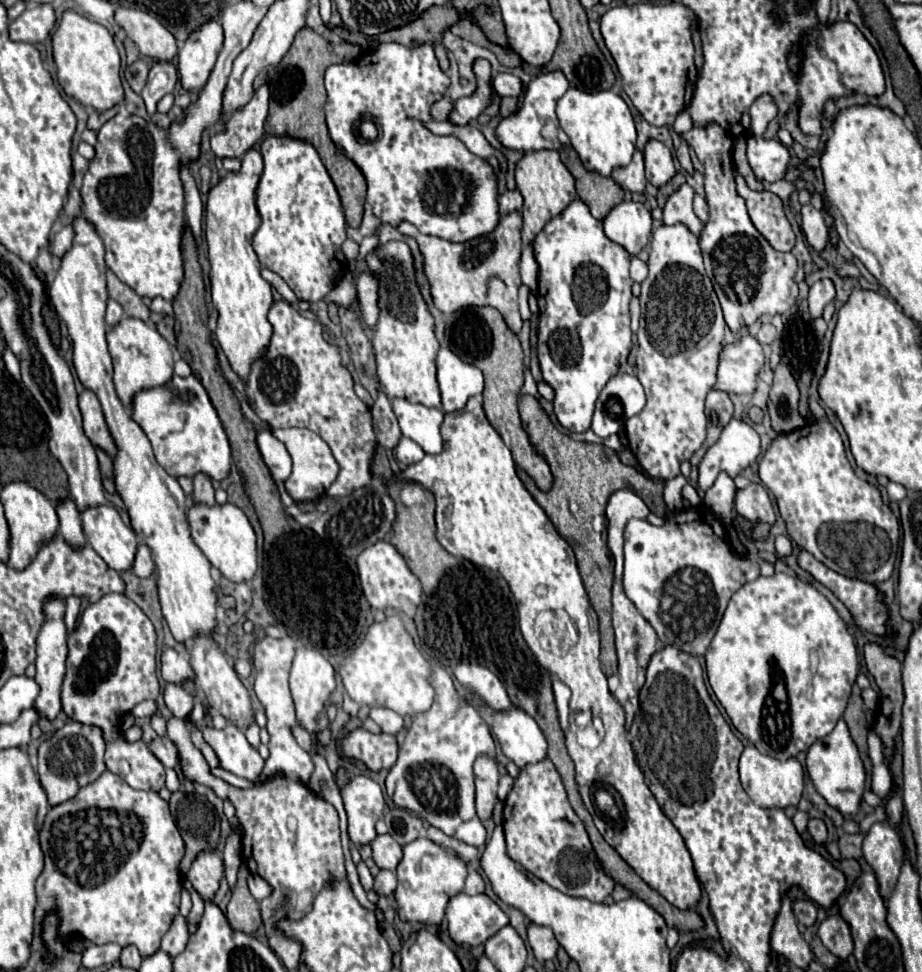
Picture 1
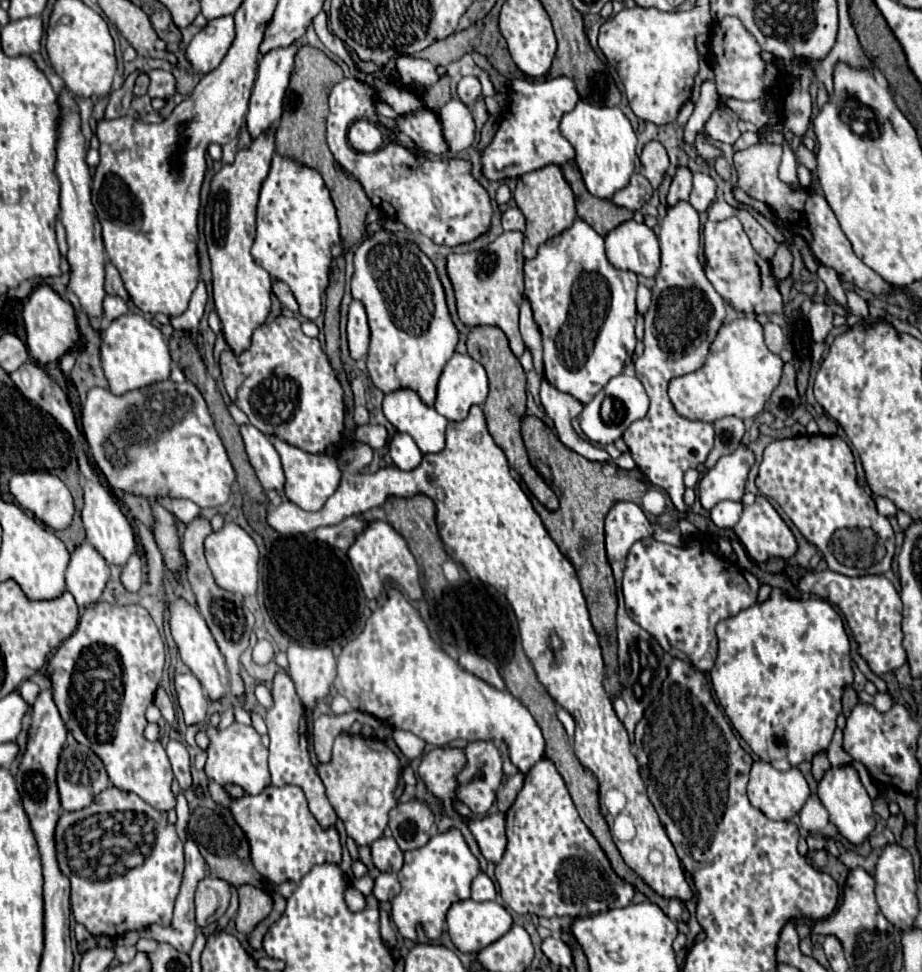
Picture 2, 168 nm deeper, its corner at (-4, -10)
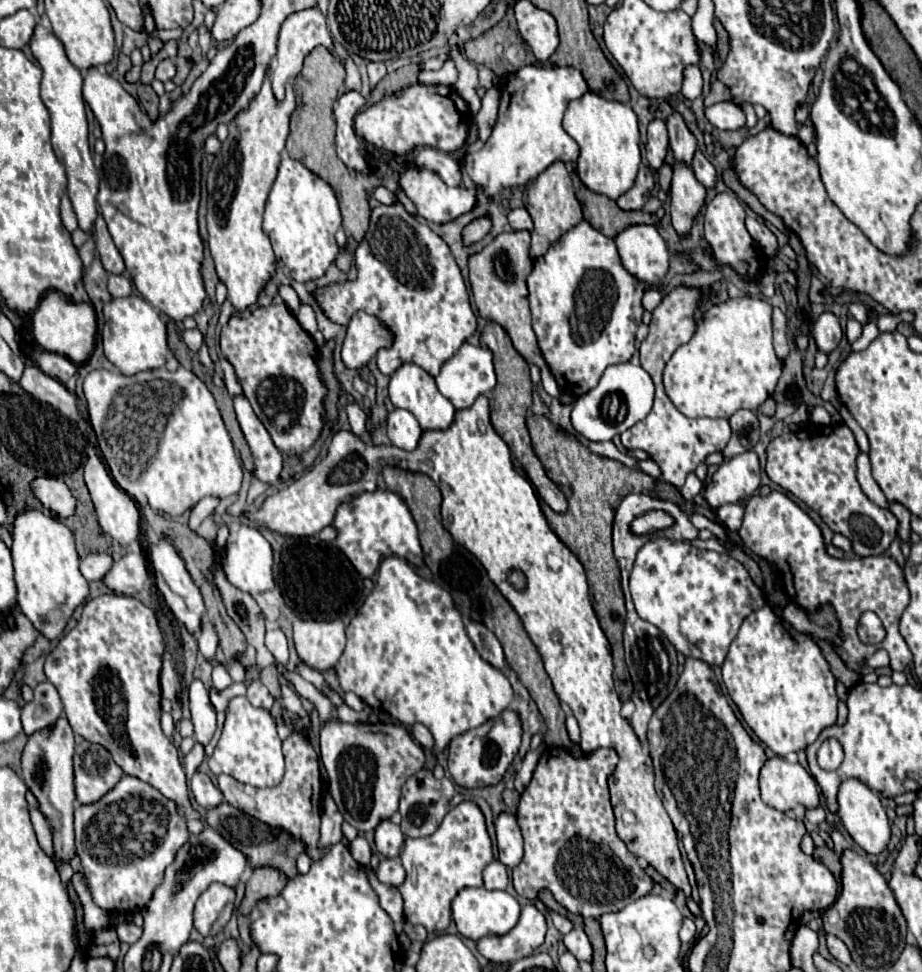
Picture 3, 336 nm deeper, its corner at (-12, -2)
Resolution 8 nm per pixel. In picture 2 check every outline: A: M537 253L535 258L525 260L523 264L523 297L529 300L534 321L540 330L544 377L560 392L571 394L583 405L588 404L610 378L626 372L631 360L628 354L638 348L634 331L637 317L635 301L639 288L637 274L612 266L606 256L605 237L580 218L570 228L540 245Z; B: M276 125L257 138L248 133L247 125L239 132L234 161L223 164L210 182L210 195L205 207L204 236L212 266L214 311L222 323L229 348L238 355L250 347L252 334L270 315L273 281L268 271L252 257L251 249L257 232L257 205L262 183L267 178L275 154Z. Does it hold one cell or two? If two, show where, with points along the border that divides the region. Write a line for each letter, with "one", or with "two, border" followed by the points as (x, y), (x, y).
A: one
B: one

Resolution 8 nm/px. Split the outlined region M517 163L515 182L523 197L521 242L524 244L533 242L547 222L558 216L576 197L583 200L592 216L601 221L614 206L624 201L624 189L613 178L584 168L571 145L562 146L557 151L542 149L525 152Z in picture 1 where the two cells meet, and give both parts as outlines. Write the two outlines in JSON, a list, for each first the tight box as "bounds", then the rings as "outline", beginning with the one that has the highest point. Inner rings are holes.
[{"bounds":[557,145,624,221],"outline":[[[571,145],[562,146],[557,152],[574,177],[577,198],[587,204],[594,218],[603,221],[614,206],[624,201],[624,189],[613,178],[584,168]]]},{"bounds":[515,150,577,244],"outline":[[[532,150],[525,152],[515,167],[515,182],[517,189],[522,193],[523,207],[523,228],[521,242],[528,244],[533,242],[536,235],[547,222],[558,216],[572,200],[577,197],[575,180],[572,173],[564,165],[560,158],[560,153],[556,150]]]}]

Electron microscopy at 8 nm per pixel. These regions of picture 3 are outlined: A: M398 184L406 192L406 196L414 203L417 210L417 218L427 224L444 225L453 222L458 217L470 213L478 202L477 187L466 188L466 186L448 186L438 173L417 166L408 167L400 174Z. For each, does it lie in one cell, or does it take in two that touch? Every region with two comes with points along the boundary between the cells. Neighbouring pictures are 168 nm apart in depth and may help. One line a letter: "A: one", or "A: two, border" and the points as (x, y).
A: one

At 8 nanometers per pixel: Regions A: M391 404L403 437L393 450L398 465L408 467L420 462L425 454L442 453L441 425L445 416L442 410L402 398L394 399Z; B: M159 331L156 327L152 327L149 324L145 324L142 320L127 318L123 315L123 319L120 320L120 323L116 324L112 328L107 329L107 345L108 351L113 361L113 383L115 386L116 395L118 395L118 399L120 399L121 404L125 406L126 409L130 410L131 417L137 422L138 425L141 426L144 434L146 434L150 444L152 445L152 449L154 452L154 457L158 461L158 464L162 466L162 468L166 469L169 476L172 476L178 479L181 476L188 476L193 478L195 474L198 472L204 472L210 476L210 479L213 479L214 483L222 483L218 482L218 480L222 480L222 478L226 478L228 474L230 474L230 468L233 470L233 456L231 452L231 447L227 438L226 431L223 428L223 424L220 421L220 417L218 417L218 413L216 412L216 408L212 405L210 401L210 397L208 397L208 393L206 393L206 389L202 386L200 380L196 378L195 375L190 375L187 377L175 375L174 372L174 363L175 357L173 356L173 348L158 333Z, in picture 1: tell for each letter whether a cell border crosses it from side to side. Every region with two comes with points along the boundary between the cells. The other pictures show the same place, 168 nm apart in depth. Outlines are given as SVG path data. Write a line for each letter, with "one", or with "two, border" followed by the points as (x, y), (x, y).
A: two, border (403, 437), (409, 437), (425, 453)
B: two, border (175, 375), (163, 386), (142, 389), (133, 398), (130, 410)

